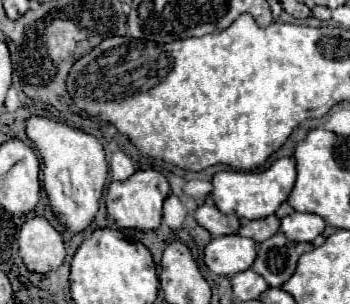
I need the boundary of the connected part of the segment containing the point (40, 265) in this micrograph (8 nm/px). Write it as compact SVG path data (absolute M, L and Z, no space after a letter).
M43 216L29 218L21 226L17 242L19 242L19 254L25 266L39 274L57 270L67 254L63 236Z

